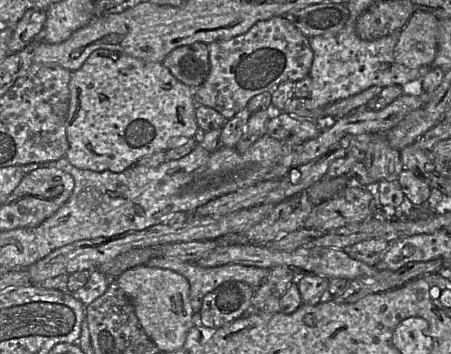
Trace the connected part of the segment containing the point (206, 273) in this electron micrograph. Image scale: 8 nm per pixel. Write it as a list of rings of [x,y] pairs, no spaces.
[[[163,257],[151,258],[146,265],[169,269],[184,276],[190,285],[190,303],[194,313],[200,311],[204,296],[220,285],[230,281],[238,281],[257,288],[271,272],[267,268],[242,264],[203,267],[196,263]]]

